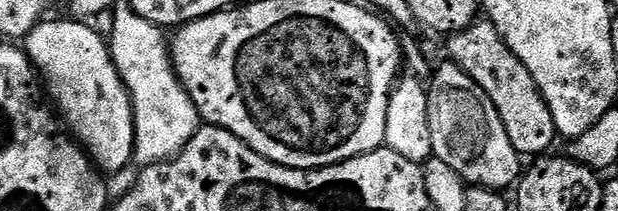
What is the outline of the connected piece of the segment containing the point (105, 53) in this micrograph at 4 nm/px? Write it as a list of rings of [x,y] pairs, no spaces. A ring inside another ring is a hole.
[[[41,20],[28,33],[23,49],[71,137],[105,175],[116,174],[126,169],[128,162],[130,166],[136,153],[136,117],[132,114],[132,98],[112,63],[109,43],[87,21],[48,21]]]

